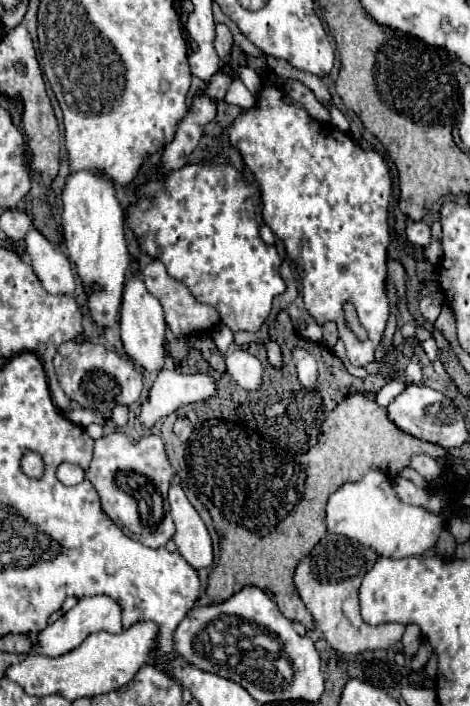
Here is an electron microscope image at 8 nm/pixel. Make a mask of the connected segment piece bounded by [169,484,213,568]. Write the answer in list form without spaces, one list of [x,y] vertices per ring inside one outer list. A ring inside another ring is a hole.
[[[171,484],[169,504],[171,504],[171,516],[175,520],[175,528],[177,528],[173,542],[177,544],[179,554],[193,568],[211,566],[213,562],[211,536],[179,484]]]

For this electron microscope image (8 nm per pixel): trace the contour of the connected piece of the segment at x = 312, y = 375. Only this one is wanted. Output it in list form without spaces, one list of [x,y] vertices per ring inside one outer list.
[[[295,348],[293,350],[293,360],[295,360],[295,366],[297,366],[297,378],[299,382],[305,386],[305,388],[311,388],[317,380],[317,364],[315,364],[315,358],[301,350],[301,348]]]

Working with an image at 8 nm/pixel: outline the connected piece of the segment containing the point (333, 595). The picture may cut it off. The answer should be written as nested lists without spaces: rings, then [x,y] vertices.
[[[327,534],[321,542],[299,562],[295,570],[295,588],[313,614],[315,628],[323,632],[325,640],[337,654],[359,654],[365,650],[395,648],[405,632],[403,624],[369,626],[359,616],[359,584],[365,572],[375,564],[377,552],[361,546],[345,536]]]

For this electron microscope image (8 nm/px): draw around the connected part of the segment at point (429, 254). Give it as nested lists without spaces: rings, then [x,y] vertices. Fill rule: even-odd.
[[[433,222],[431,224],[431,244],[429,248],[425,248],[425,258],[437,266],[443,258],[443,246],[441,246],[441,224],[439,222]]]

